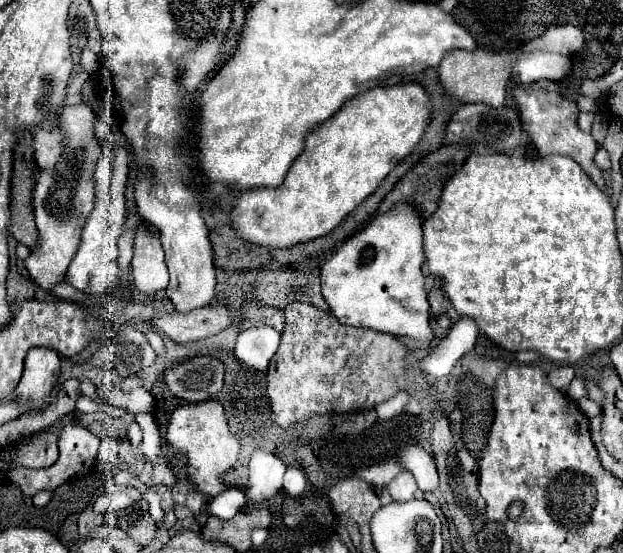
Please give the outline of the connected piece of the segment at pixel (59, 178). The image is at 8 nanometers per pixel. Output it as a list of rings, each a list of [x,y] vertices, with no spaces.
[[[85,104],[65,106],[63,114],[61,114],[61,126],[63,126],[63,132],[67,134],[69,142],[65,144],[65,154],[57,162],[57,170],[53,170],[53,174],[41,174],[37,178],[37,186],[33,192],[33,214],[35,214],[35,224],[37,224],[39,236],[37,236],[37,246],[31,248],[31,254],[25,260],[25,268],[29,270],[31,278],[45,292],[53,292],[53,288],[65,278],[65,272],[67,272],[73,256],[77,254],[83,224],[93,210],[93,180],[91,178],[95,174],[95,166],[97,166],[97,158],[99,158],[99,150],[95,148],[95,144],[99,144],[99,140],[93,130],[93,112],[89,106],[85,106]]]

